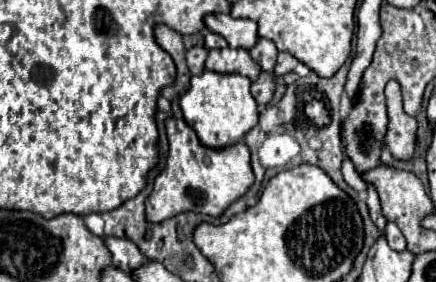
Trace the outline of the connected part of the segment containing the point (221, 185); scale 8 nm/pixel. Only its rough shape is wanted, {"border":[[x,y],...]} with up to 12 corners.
{"border":[[170,117],[148,223],[218,219],[254,183],[244,141],[208,149]]}

